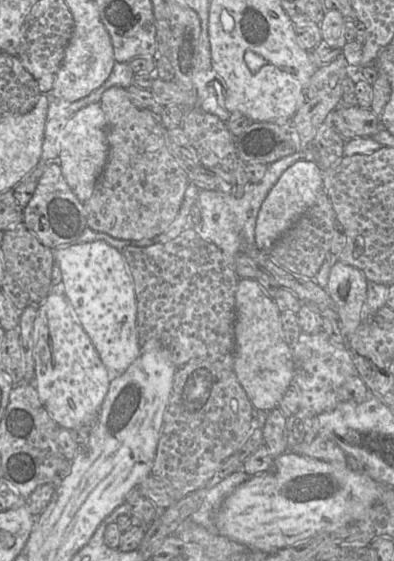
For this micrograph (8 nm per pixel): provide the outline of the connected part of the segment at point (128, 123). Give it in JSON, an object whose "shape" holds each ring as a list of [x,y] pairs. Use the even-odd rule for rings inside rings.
{"shape":[[[111,87],[100,101],[109,124],[108,162],[98,177],[90,198],[83,203],[87,225],[94,231],[123,240],[153,238],[164,232],[176,218],[189,184],[188,174],[176,161],[168,147],[167,129],[151,112],[136,107],[126,89]]]}

